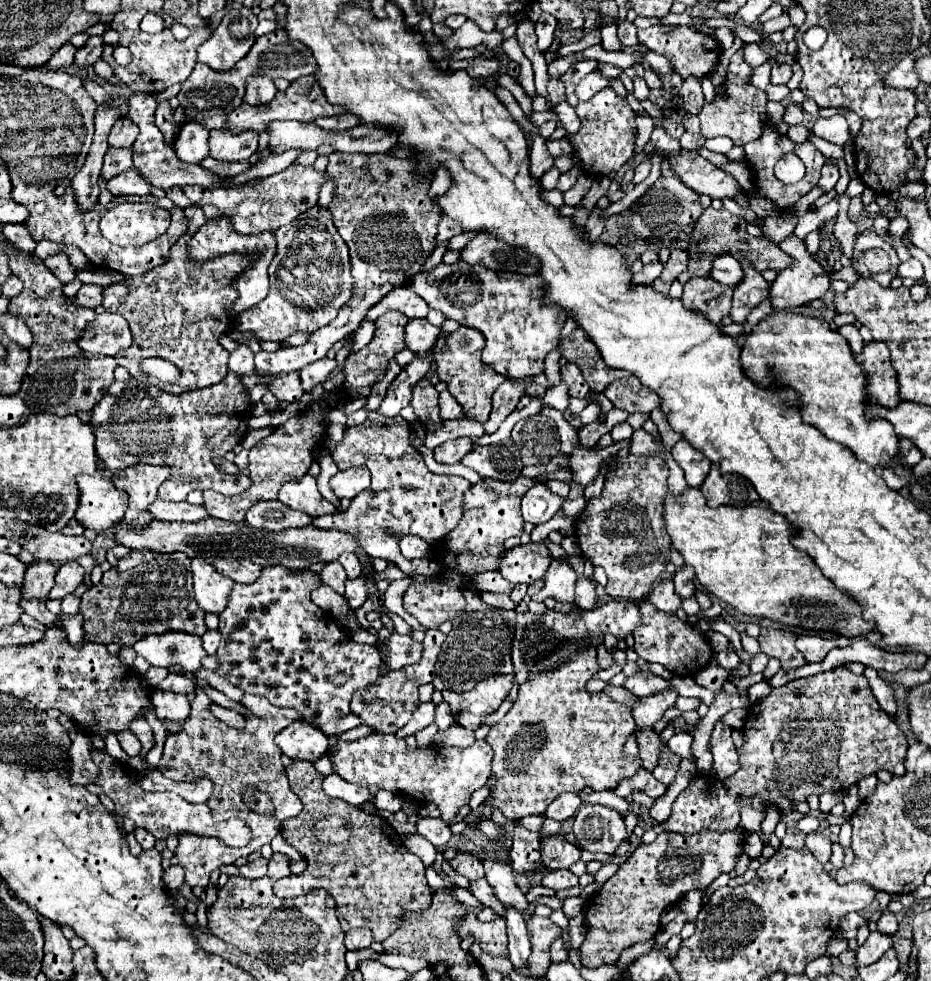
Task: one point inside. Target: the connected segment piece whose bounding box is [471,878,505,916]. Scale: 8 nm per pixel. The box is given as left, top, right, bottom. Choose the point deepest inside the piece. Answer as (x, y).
(481, 890)

